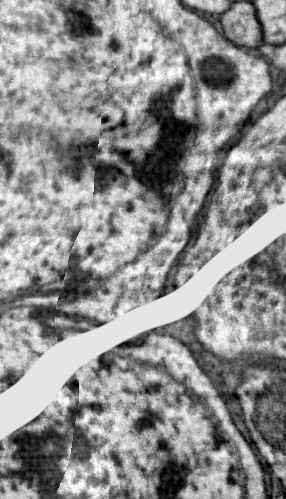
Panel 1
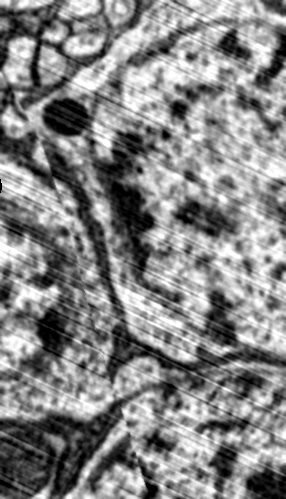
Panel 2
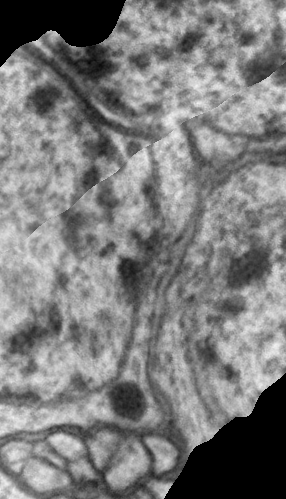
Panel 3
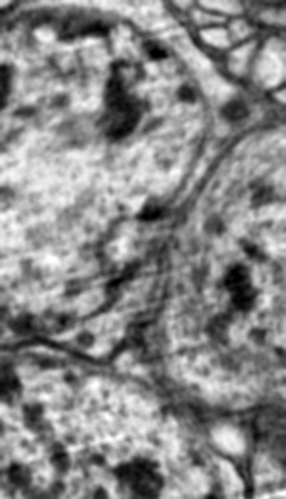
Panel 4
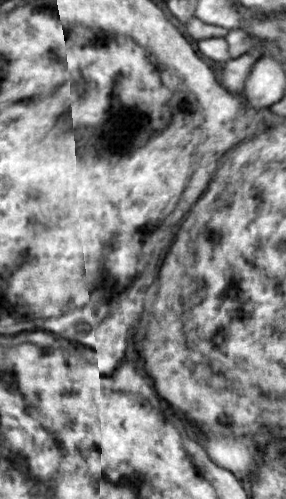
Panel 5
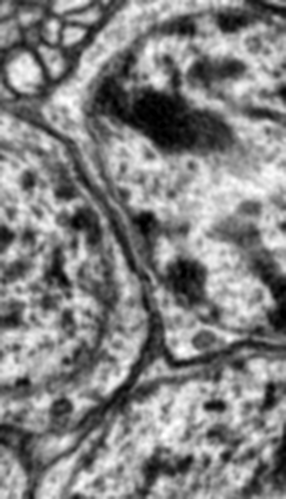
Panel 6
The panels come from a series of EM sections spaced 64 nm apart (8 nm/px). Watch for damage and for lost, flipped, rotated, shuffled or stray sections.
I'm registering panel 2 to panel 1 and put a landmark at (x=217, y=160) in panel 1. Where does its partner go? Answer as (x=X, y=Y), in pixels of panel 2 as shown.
(x=72, y=195)

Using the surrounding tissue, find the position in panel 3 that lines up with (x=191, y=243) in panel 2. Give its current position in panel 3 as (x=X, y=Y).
(x=103, y=223)

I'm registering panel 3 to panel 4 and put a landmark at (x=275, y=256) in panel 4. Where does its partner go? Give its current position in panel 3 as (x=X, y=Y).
(x=252, y=315)

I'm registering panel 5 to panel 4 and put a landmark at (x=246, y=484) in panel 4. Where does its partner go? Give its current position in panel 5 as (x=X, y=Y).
(x=247, y=497)

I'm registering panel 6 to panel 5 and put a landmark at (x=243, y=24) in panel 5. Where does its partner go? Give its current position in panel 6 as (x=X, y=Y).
(x=43, y=11)

